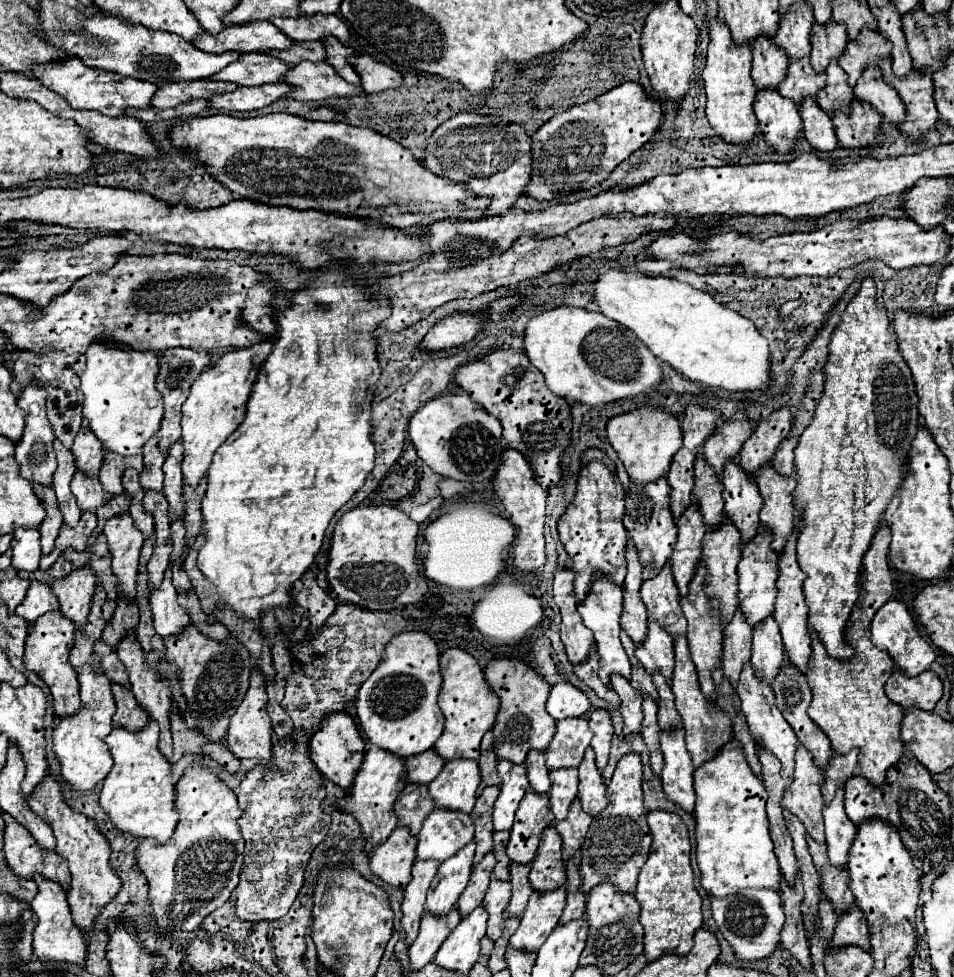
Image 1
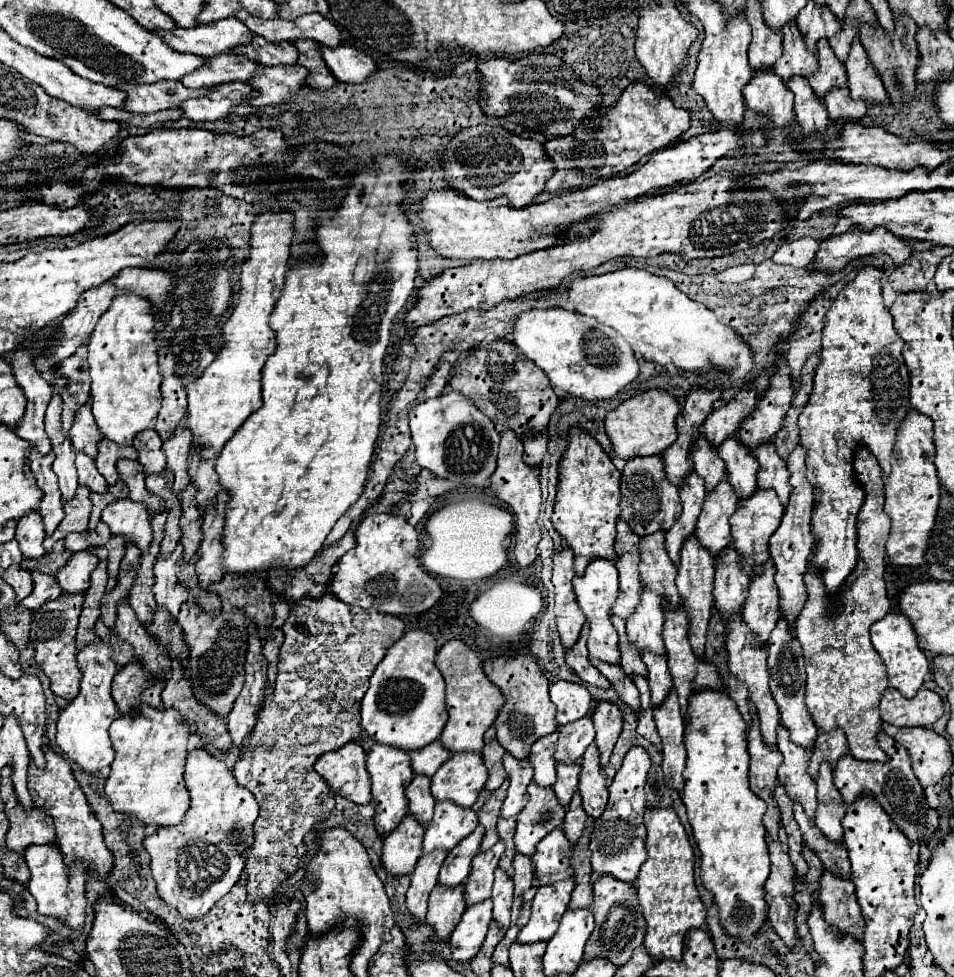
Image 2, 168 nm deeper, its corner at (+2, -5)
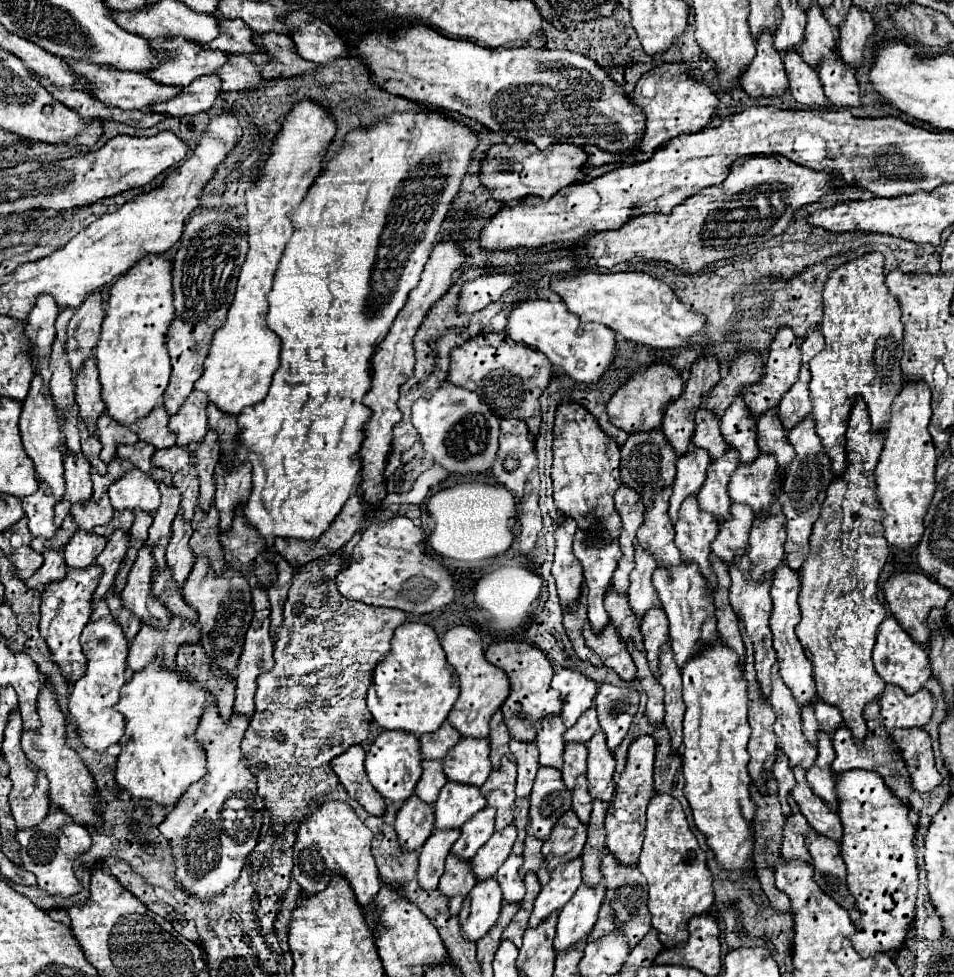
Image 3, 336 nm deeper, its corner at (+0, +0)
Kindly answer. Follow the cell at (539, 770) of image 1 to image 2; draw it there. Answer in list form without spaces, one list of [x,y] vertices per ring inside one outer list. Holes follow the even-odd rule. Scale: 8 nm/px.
[[[558,730],[536,740],[528,760],[534,766],[534,782],[538,786],[552,786],[556,782],[556,760],[554,760],[554,744],[558,740]]]

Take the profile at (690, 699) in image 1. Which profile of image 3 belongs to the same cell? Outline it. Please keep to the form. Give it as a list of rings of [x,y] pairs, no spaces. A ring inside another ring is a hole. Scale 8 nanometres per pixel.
[[[680,563],[674,569],[656,569],[654,571],[654,587],[658,593],[658,599],[662,603],[662,609],[668,617],[670,623],[670,645],[674,651],[674,659],[678,663],[678,667],[682,669],[686,665],[688,659],[692,659],[697,655],[705,644],[702,643],[701,630],[702,625],[706,623],[706,619],[714,617],[714,603],[712,603],[712,595],[708,593],[706,587],[706,579],[698,573],[696,565],[690,563]]]

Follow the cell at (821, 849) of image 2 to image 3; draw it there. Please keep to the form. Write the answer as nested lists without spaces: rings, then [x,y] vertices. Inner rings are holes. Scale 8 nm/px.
[[[794,767],[794,777],[796,777],[796,787],[792,791],[794,801],[798,803],[802,815],[808,819],[812,829],[828,839],[834,839],[838,845],[842,843],[842,823],[838,819],[838,813],[828,809],[810,789],[806,781],[806,771],[800,767]]]

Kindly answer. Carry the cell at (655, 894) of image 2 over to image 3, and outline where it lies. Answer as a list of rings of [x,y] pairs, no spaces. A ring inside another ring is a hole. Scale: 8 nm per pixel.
[[[654,795],[648,803],[648,823],[644,831],[646,839],[642,845],[638,869],[648,881],[648,909],[652,915],[652,927],[658,931],[658,937],[664,947],[676,947],[682,945],[688,939],[688,921],[694,915],[704,915],[712,903],[714,903],[714,891],[712,891],[712,875],[706,867],[706,853],[700,849],[694,833],[688,827],[686,815],[682,811],[682,805],[672,795]]]

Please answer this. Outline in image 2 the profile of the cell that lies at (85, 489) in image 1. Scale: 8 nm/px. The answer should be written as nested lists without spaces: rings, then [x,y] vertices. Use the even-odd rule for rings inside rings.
[[[76,452],[76,466],[78,466],[78,482],[88,486],[92,492],[104,494],[106,492],[106,482],[104,478],[98,474],[94,460],[84,454],[84,452]]]

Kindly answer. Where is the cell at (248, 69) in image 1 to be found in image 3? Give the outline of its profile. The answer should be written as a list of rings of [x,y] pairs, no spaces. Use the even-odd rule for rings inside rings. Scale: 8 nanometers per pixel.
[[[180,37],[152,39],[150,45],[154,49],[164,49],[166,53],[170,53],[170,59],[166,59],[162,65],[158,65],[156,69],[152,69],[148,73],[148,77],[156,79],[158,83],[164,83],[164,85],[186,87],[202,75],[216,73],[228,61],[226,51],[204,49],[202,45],[190,43]]]

